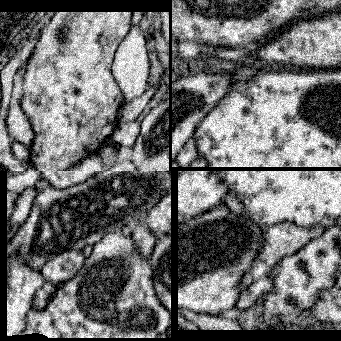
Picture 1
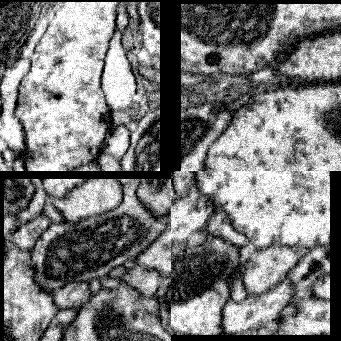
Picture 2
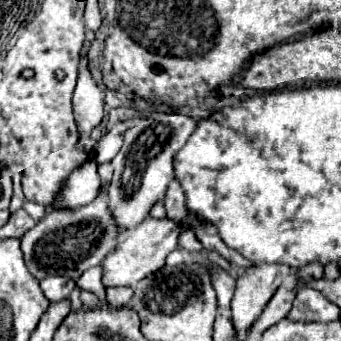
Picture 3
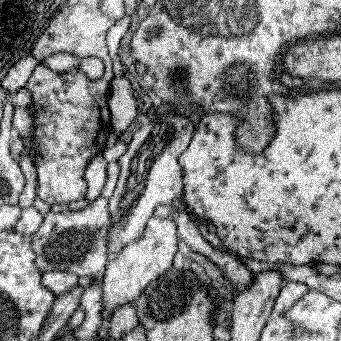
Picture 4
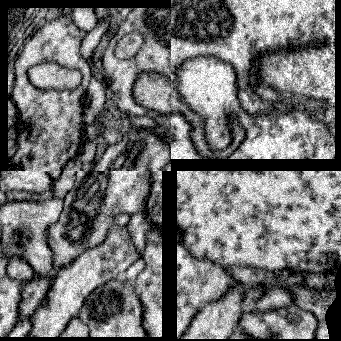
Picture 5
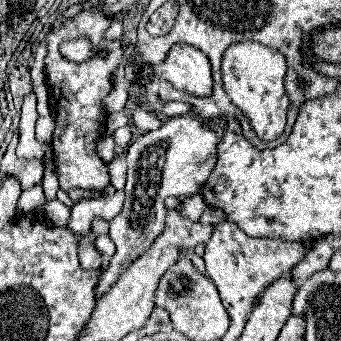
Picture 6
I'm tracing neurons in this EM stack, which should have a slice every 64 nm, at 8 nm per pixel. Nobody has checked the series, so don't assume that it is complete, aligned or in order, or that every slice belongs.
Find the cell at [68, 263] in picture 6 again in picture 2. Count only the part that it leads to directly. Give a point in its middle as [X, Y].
[16, 314]

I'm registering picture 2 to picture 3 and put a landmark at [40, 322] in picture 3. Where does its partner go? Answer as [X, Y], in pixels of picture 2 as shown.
[51, 327]

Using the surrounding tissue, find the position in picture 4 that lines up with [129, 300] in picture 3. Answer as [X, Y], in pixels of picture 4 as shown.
[138, 306]

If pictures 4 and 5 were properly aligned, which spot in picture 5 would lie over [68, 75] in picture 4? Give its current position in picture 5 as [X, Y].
[50, 89]

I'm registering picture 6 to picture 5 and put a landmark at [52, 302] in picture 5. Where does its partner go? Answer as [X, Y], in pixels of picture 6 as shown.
[128, 289]

